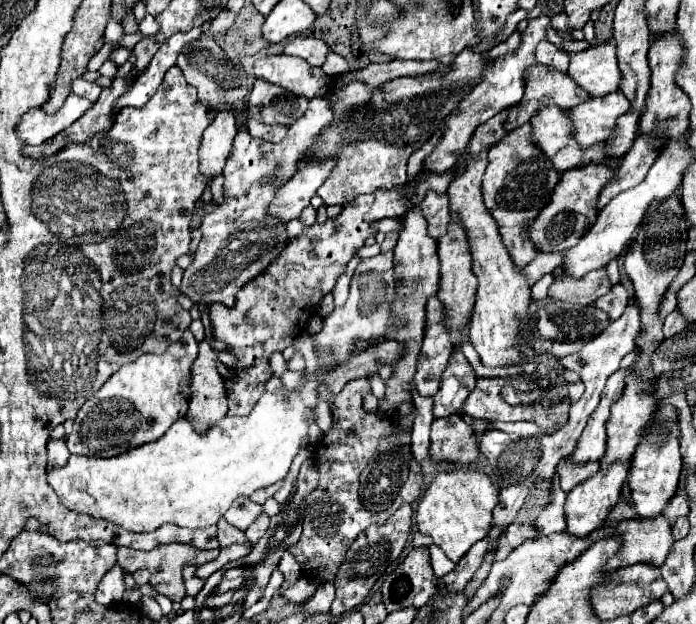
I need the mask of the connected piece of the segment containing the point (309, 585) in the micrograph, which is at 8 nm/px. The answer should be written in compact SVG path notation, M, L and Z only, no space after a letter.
M301 578L293 588L287 588L287 590L281 590L281 596L291 600L291 602L297 602L297 604L303 604L307 602L317 590L317 582L311 582L307 578Z

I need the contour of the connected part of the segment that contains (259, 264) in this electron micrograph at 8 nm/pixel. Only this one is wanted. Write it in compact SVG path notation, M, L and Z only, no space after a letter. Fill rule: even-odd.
M315 98L309 102L307 112L293 126L289 126L287 136L279 144L253 138L247 130L239 130L233 142L233 154L229 156L229 162L223 170L225 200L203 218L203 238L195 252L193 264L185 270L181 282L181 292L189 296L195 304L221 302L225 306L233 306L239 288L245 286L257 274L261 274L271 262L275 262L275 258L287 246L289 238L285 232L285 224L279 224L275 218L269 218L269 202L273 200L275 190L279 190L297 172L299 156L311 146L313 138L331 120L333 104L327 98ZM277 168L281 170L279 178L273 184L259 184L261 176L269 176Z

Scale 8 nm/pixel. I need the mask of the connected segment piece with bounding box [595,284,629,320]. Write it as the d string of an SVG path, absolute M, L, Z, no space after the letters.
M615 284L605 296L601 296L597 302L597 308L601 308L603 312L607 312L611 316L611 320L617 320L625 306L629 304L629 296L627 296L627 290L621 286L621 284Z

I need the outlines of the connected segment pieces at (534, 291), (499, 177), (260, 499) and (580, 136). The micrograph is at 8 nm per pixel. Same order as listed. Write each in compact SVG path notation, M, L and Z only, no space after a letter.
M549 274L547 278L541 278L533 288L531 288L531 298L533 300L543 300L543 298L547 298L547 288L551 286L551 282L553 282L555 278Z
M528 122L519 126L515 132L509 132L503 140L497 142L497 146L491 146L489 164L483 176L485 206L489 214L495 218L503 244L517 268L527 266L537 254L533 242L529 242L527 228L533 222L533 218L539 214L539 210L545 206L549 194L559 182L559 172L541 154L541 150L537 150L537 146L529 142L529 134L531 134L531 126Z
M277 482L277 484L273 484L273 486L265 488L265 490L257 490L257 492L251 496L251 500L257 502L257 504L265 504L265 500L271 498L271 496L281 488L281 486L283 486L283 482Z
M619 90L609 92L601 98L589 98L573 106L567 112L573 124L573 138L579 142L581 148L605 142L613 134L617 118L627 110L629 110L629 100Z

